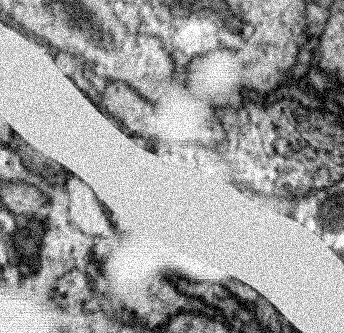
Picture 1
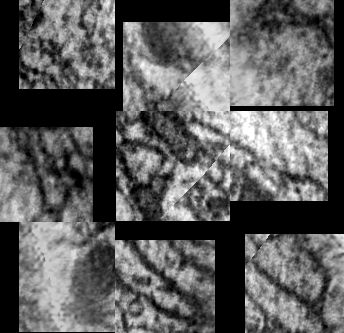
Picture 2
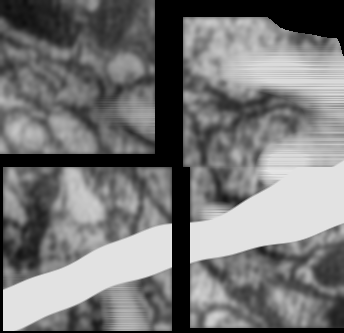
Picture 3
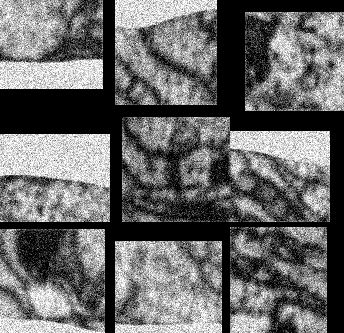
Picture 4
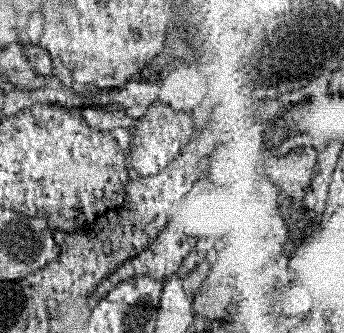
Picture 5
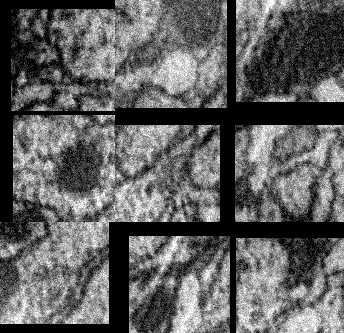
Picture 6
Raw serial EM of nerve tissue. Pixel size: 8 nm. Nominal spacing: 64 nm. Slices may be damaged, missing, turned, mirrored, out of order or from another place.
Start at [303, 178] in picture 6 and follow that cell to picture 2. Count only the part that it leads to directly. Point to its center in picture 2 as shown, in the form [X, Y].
[142, 163]

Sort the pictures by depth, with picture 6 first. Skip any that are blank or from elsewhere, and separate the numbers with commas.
6, 5, 3, 1, 4, 2

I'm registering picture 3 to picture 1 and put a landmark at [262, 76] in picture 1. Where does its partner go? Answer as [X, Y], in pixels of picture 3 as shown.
[248, 97]

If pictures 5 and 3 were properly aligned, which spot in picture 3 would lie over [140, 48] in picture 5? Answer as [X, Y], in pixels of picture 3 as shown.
[198, 56]

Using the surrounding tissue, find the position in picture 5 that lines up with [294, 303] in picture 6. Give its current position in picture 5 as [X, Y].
[283, 278]

